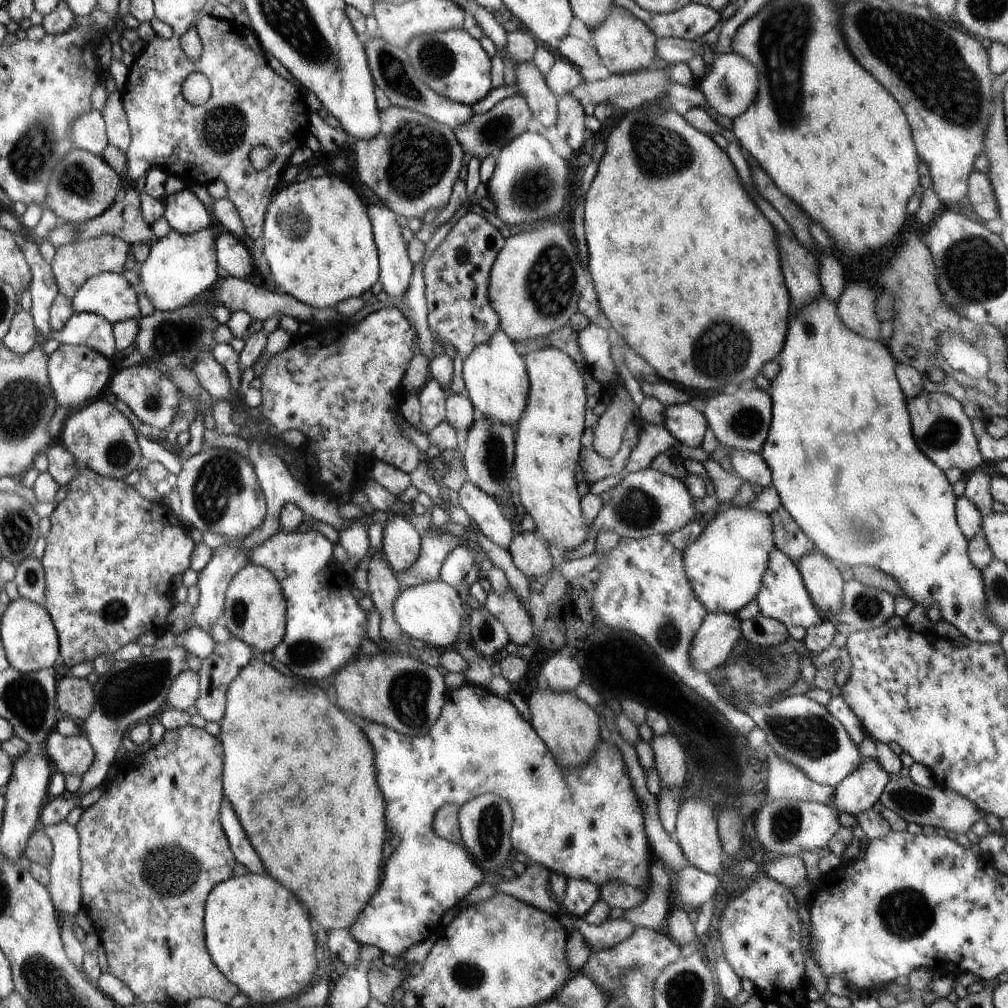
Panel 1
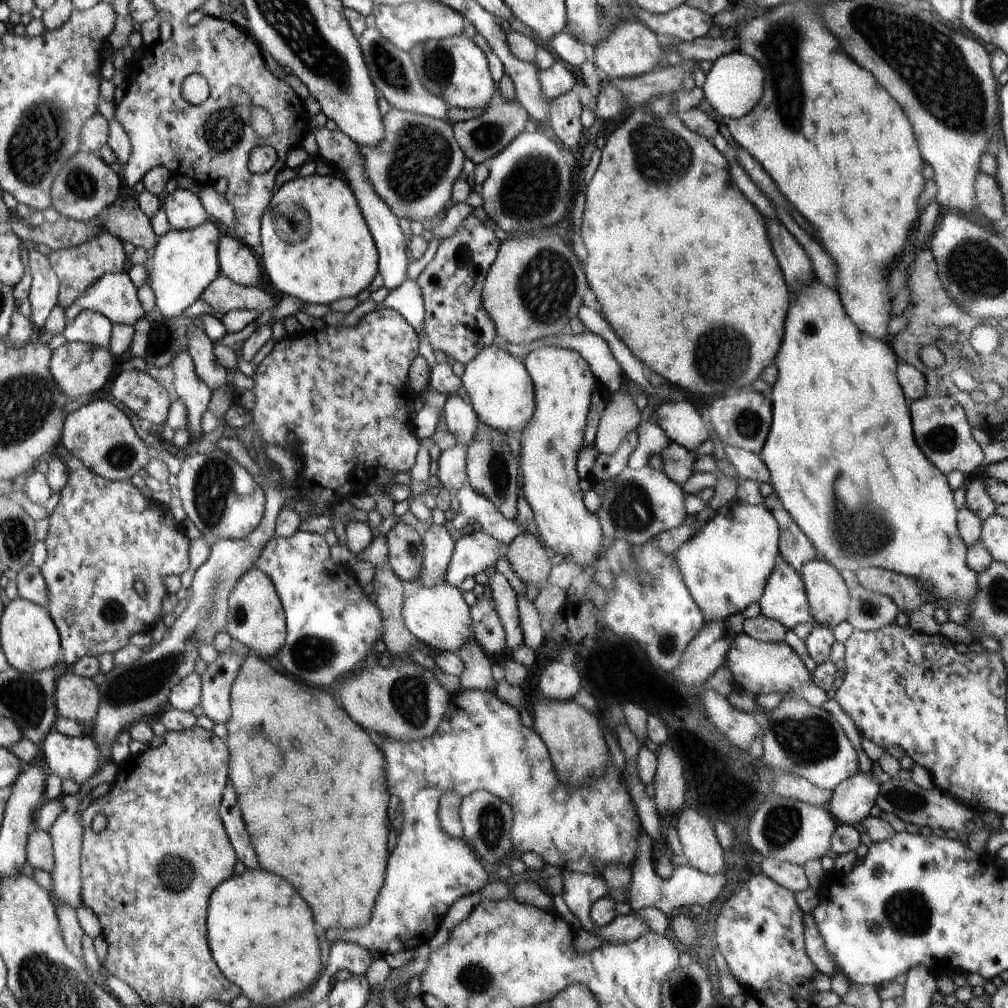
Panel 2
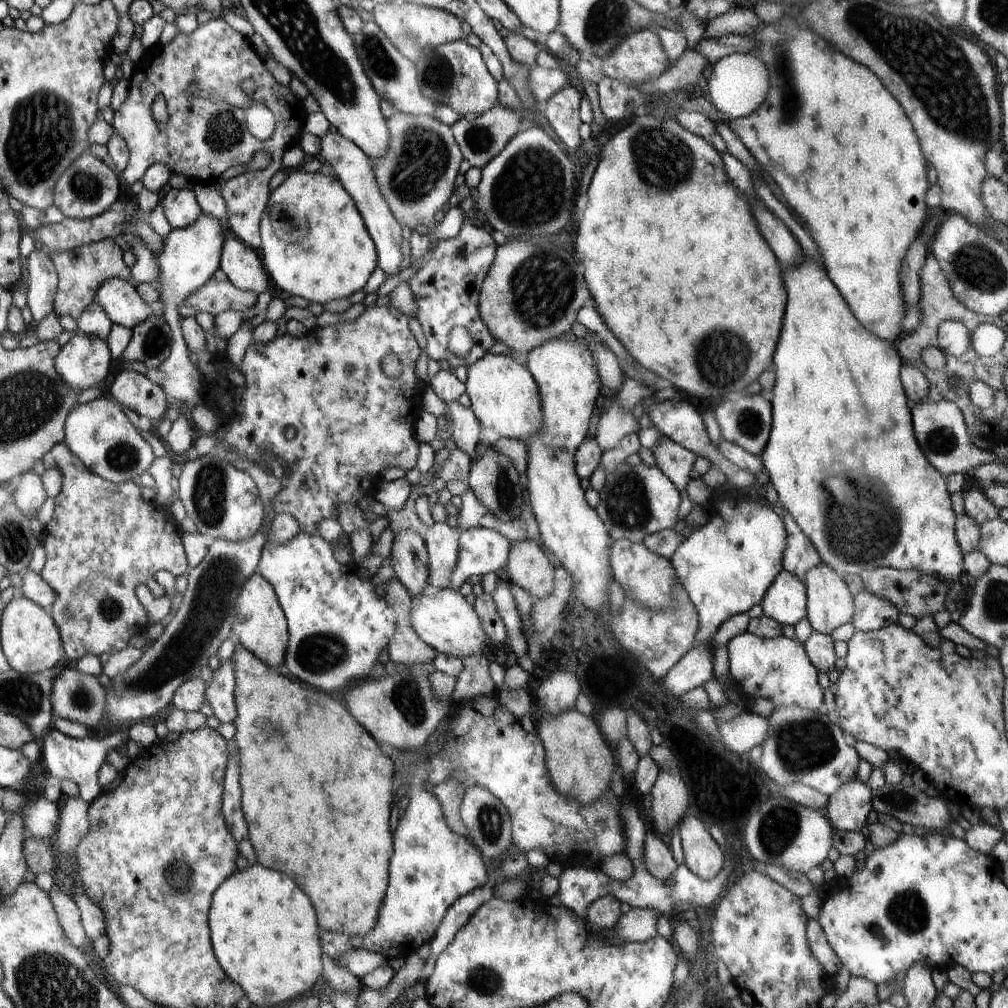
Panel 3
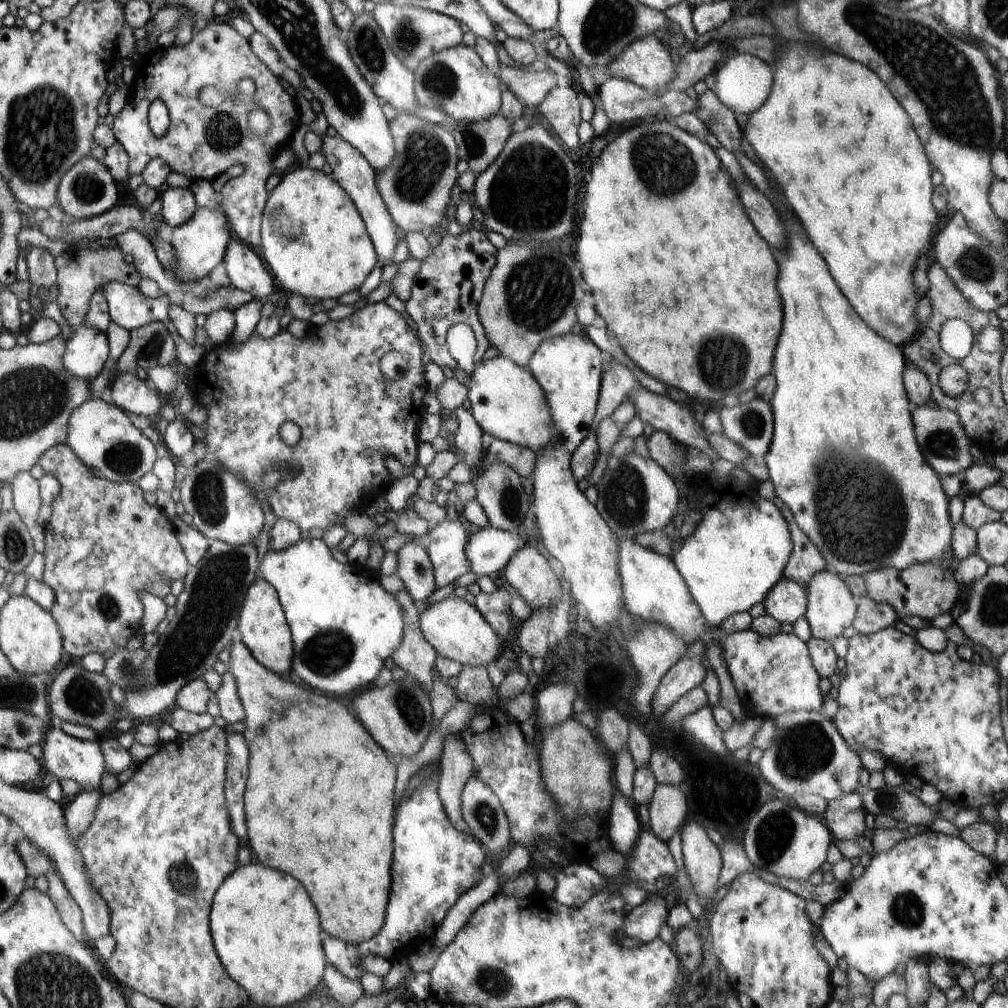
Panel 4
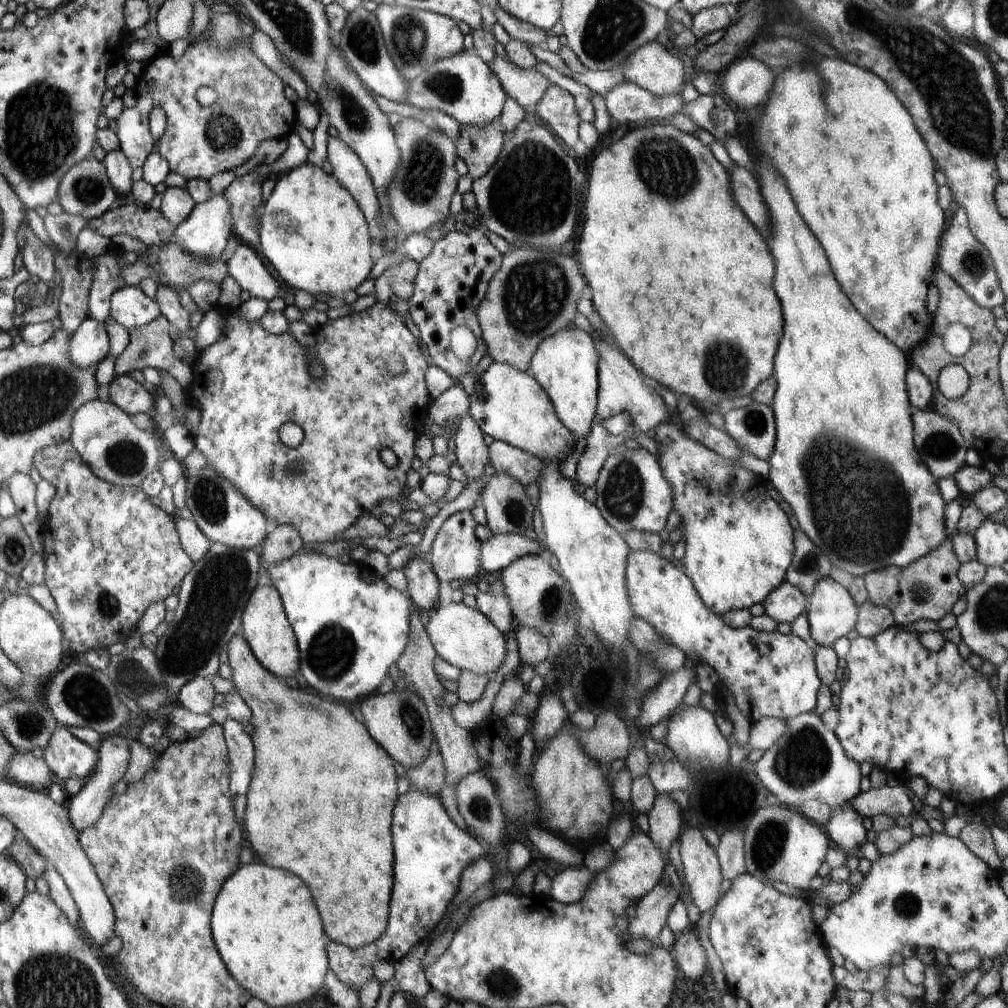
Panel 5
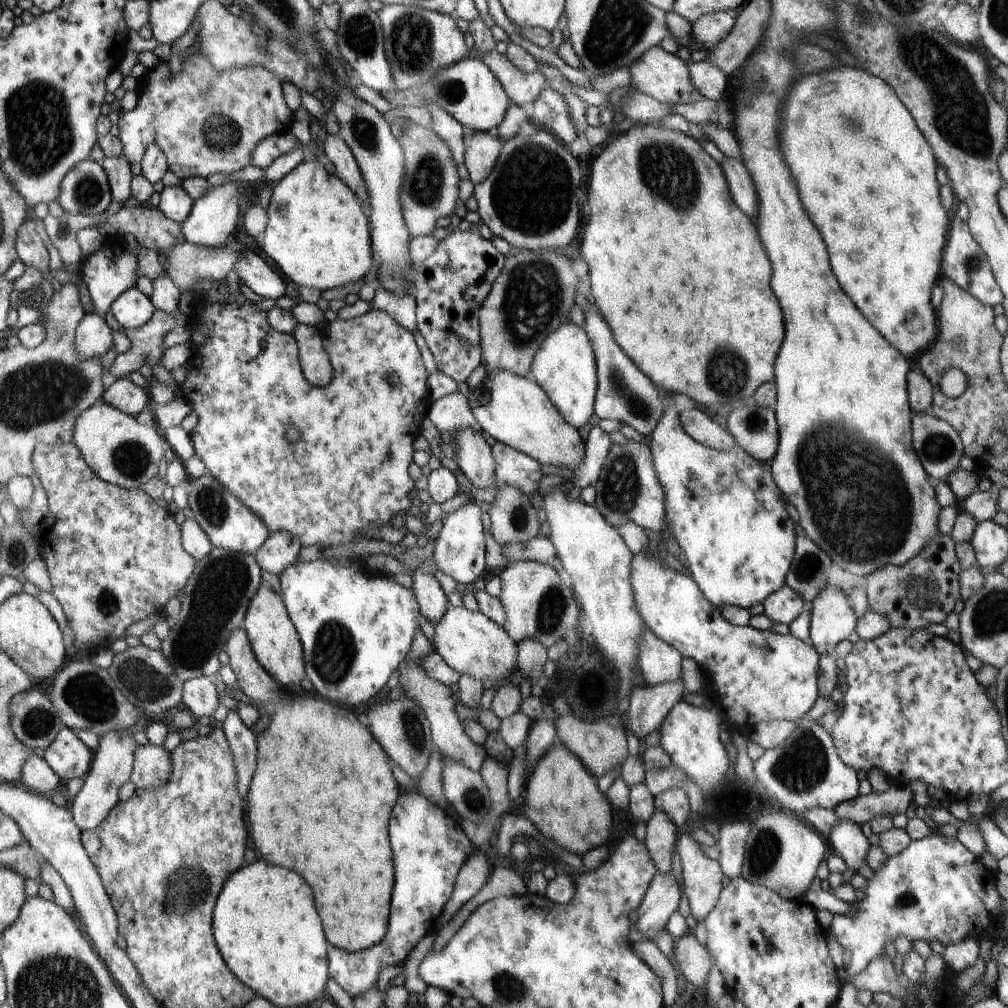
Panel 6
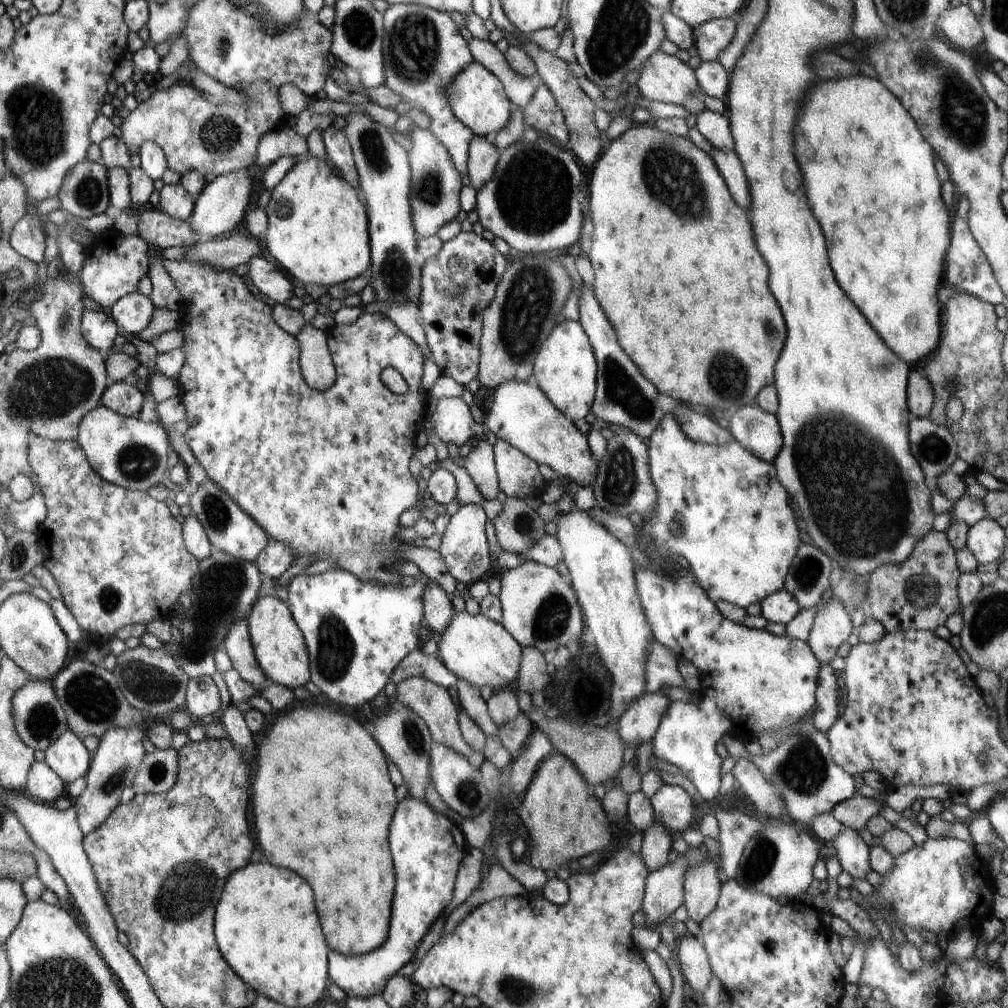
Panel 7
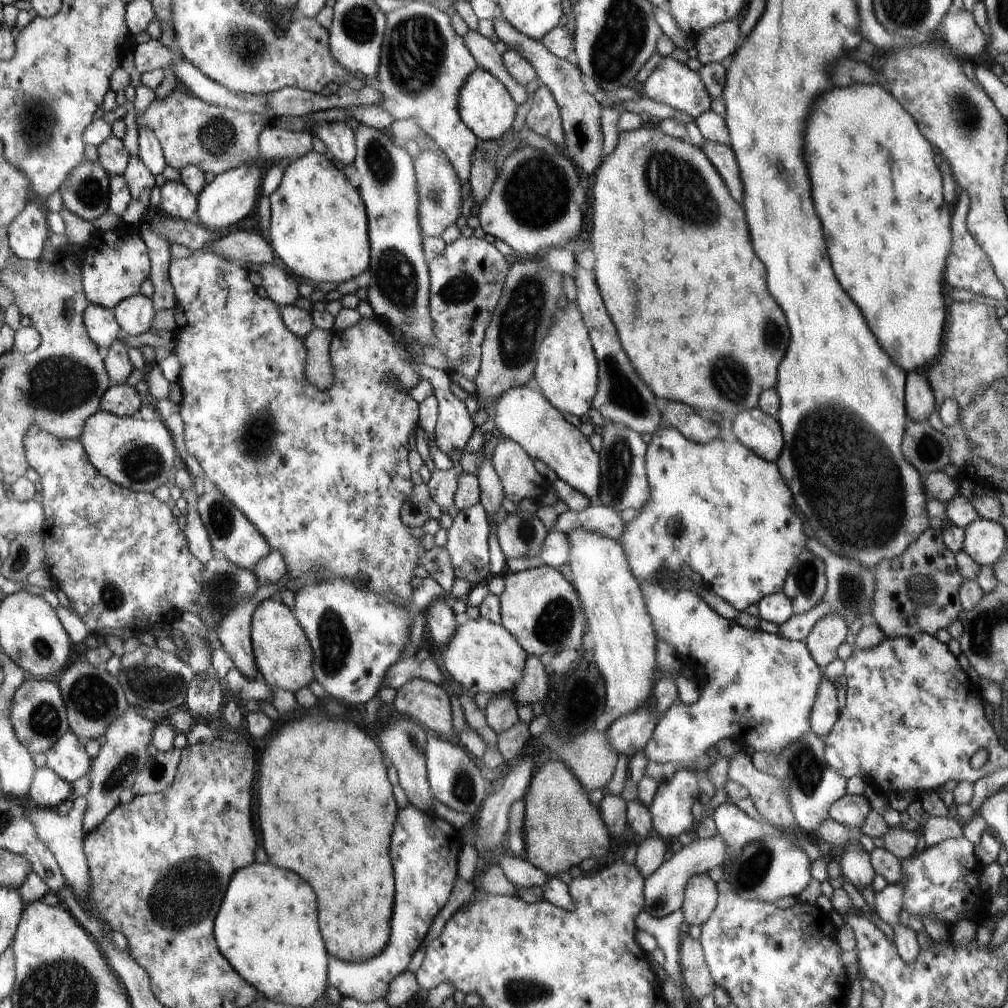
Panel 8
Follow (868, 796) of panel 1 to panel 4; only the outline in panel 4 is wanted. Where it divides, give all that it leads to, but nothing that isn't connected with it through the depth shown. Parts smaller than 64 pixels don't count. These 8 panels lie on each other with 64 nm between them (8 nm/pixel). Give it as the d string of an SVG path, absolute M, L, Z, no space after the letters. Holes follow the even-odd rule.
M855 789L842 798L827 802L826 813L823 815L828 830L832 832L833 839L854 840L863 836L866 830L864 810L864 790Z

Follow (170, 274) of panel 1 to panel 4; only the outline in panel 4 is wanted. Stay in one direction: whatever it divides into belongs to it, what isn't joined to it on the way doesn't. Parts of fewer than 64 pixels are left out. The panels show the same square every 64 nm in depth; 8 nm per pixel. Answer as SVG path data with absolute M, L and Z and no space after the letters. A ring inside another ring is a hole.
M218 206L216 210L198 207L196 214L186 224L173 228L170 246L174 252L174 260L172 266L168 266L165 270L171 272L179 283L200 281L222 262L228 242L232 238L223 206Z

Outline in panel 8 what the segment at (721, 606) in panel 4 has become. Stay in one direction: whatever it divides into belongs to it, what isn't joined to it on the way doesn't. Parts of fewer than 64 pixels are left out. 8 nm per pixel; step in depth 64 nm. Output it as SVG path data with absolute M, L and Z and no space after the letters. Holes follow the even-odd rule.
M664 425L658 427L652 435L652 440L647 444L647 453L645 456L646 476L649 480L650 492L649 501L640 507L638 516L635 519L628 521L623 526L622 534L618 540L618 544L622 547L624 556L627 558L627 563L632 573L632 576L637 580L637 583L652 583L653 580L659 578L660 569L663 566L672 570L679 570L682 566L688 566L695 573L696 583L708 589L710 592L720 596L735 606L738 611L744 611L750 604L758 604L762 597L769 594L782 593L783 586L786 580L786 575L792 564L796 562L798 555L804 551L808 538L802 531L805 520L797 509L797 504L794 502L790 487L782 478L778 465L775 462L768 462L754 454L747 446L744 446L738 439L734 442L729 442L720 437L712 439L707 443L695 443L680 434L679 429L673 429Z

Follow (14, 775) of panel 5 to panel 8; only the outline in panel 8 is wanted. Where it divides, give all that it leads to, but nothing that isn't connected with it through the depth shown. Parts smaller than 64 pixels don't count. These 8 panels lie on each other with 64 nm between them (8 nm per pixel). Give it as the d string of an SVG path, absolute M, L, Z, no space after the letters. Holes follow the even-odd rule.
M47 766L35 769L29 788L28 801L38 807L54 809L61 802L73 798L73 788Z

